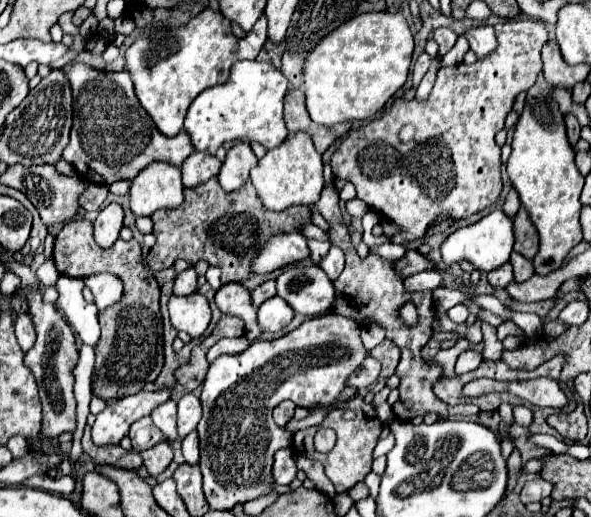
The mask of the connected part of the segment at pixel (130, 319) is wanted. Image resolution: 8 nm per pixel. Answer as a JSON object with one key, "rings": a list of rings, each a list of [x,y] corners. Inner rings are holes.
{"rings":[[[75,221],[67,223],[55,237],[53,251],[55,265],[61,275],[67,277],[89,277],[91,273],[113,273],[127,287],[127,295],[111,307],[109,313],[99,313],[101,337],[95,349],[93,369],[93,395],[103,401],[119,399],[139,393],[145,383],[153,383],[165,363],[163,355],[163,319],[159,313],[159,283],[155,275],[145,267],[141,255],[141,243],[131,239],[117,239],[109,249],[101,249],[93,241],[93,223]],[[109,357],[109,361],[107,361]]]}

